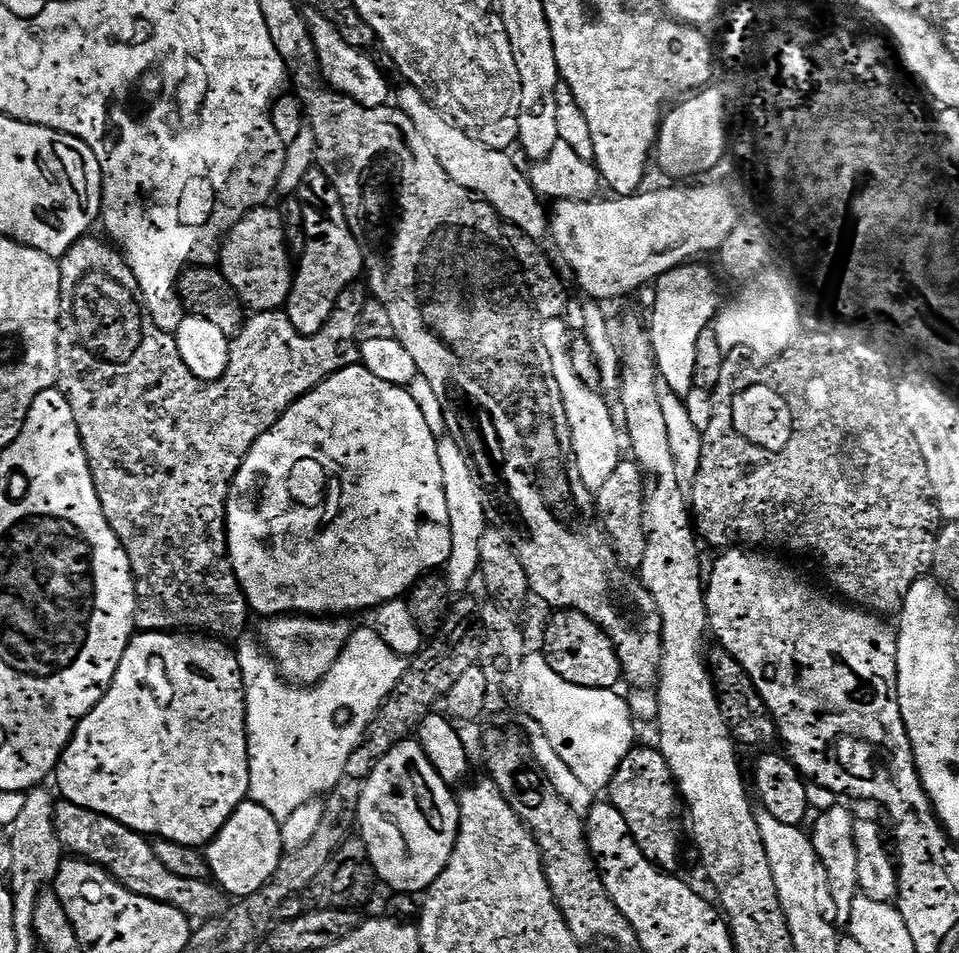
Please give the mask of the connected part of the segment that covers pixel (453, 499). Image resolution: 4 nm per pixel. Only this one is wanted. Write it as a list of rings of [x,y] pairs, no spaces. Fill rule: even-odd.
[[[447,434],[437,439],[438,462],[442,462],[442,486],[446,490],[446,508],[450,510],[450,532],[452,545],[450,558],[446,565],[446,579],[449,589],[464,588],[473,579],[477,579],[480,571],[480,551],[478,542],[484,531],[489,528],[489,513],[486,511],[486,492],[482,487],[472,461],[459,439]]]

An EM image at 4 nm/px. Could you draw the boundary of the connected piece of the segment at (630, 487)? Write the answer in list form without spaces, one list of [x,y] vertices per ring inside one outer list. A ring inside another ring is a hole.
[[[632,458],[621,459],[620,465],[610,474],[609,480],[602,485],[602,490],[595,493],[594,505],[608,541],[612,544],[616,557],[629,570],[639,570],[646,554],[647,535],[645,532],[645,474]]]

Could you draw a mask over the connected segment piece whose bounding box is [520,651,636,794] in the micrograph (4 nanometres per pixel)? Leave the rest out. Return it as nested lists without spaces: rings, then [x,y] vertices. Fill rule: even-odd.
[[[539,651],[525,655],[520,696],[525,715],[542,726],[554,751],[578,781],[595,794],[609,787],[623,758],[636,744],[630,706],[618,693],[615,689],[580,687],[566,682],[555,674]]]

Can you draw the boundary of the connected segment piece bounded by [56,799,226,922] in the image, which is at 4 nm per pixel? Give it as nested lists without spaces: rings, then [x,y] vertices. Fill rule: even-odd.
[[[61,799],[56,805],[56,833],[65,853],[106,869],[113,880],[126,886],[134,894],[174,906],[189,921],[212,920],[226,907],[225,893],[215,883],[194,878],[178,878],[178,874],[162,866],[158,854],[154,854],[153,841],[149,837],[122,826],[122,822],[106,814],[74,806],[74,802]]]

